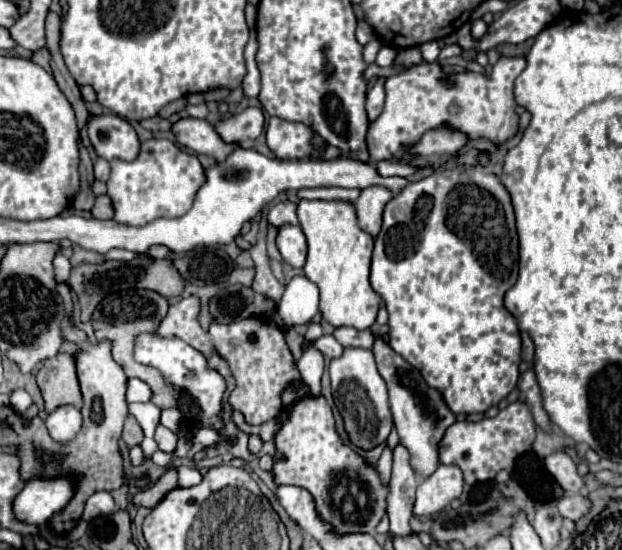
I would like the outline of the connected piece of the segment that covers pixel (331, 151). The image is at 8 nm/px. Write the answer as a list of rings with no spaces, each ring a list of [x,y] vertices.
[[[271,117],[267,123],[267,145],[277,159],[307,159],[307,157],[323,157],[323,159],[339,159],[343,151],[333,145],[325,145],[317,149],[313,145],[311,129],[303,123],[289,123],[279,117]]]

